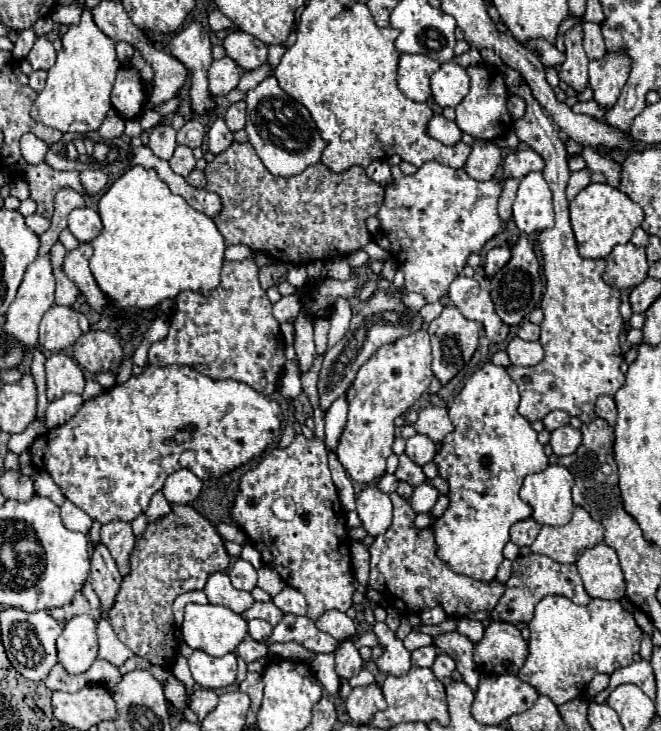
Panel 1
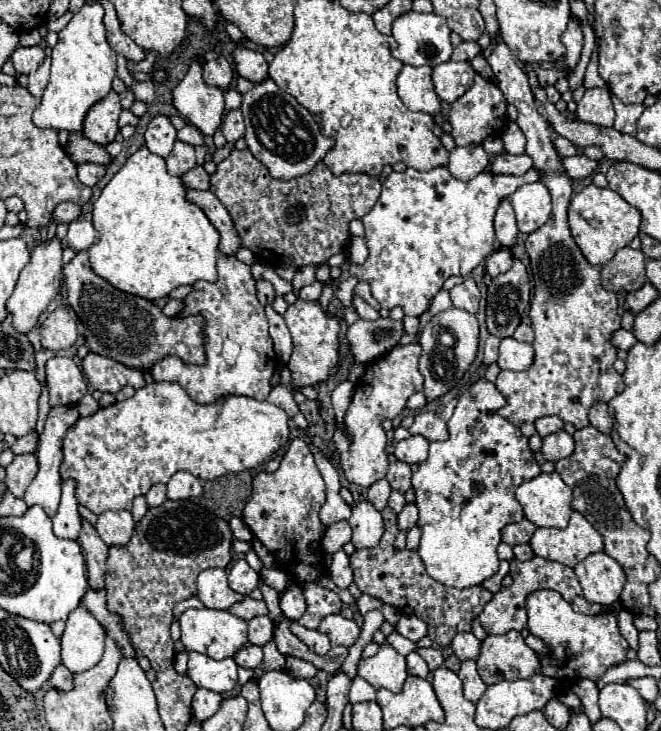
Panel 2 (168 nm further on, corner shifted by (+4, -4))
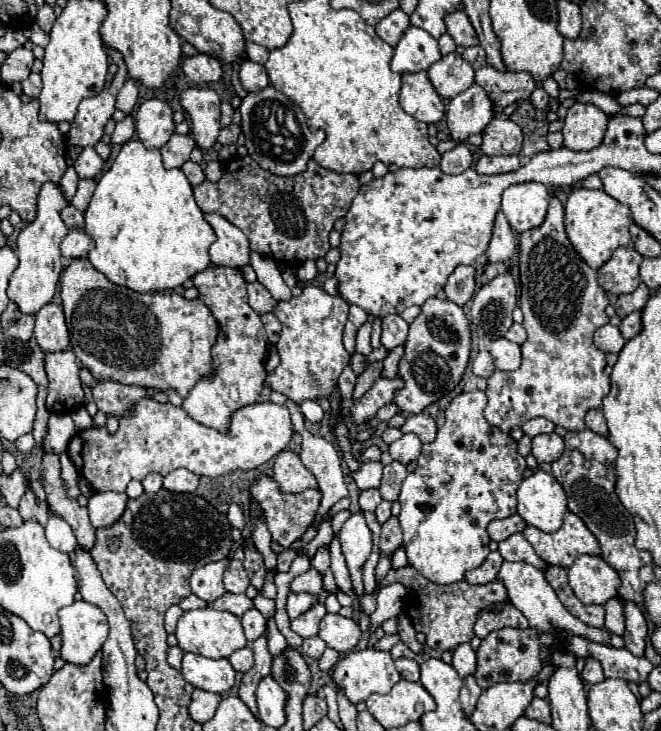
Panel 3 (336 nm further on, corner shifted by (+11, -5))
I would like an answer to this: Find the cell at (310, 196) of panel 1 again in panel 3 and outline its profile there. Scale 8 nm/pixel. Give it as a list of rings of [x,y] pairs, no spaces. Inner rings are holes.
[[[247,155],[237,163],[229,163],[217,183],[205,179],[201,185],[193,187],[193,193],[203,213],[219,213],[239,227],[249,237],[251,251],[275,261],[301,265],[307,259],[325,257],[329,251],[329,231],[335,219],[349,211],[359,187],[355,175],[323,169],[313,159],[299,175],[277,177],[261,169]]]

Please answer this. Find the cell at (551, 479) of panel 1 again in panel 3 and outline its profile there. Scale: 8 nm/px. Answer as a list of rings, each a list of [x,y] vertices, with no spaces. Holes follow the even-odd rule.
[[[537,469],[531,477],[523,479],[517,497],[517,513],[527,521],[527,525],[545,533],[553,533],[561,527],[567,511],[567,495],[551,473]]]

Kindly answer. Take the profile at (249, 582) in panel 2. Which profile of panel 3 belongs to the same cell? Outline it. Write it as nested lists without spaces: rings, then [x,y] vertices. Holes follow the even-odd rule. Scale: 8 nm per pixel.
[[[231,561],[227,571],[225,571],[225,577],[223,577],[223,583],[225,583],[225,589],[229,593],[245,593],[245,589],[249,587],[249,577],[243,569],[243,563],[241,561]]]

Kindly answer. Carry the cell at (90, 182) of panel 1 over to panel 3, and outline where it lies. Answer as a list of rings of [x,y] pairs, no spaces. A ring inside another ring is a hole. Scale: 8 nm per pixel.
[[[85,147],[81,151],[81,155],[77,157],[77,161],[75,161],[75,171],[83,179],[93,179],[93,177],[97,177],[101,173],[103,163],[105,161],[97,155],[97,151],[93,147]]]

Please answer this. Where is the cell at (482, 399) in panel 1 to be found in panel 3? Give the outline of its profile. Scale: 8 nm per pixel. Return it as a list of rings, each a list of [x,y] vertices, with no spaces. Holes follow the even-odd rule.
[[[479,389],[457,395],[445,411],[445,423],[439,427],[435,441],[423,445],[423,453],[417,459],[415,471],[407,475],[401,487],[399,523],[403,529],[403,547],[409,565],[429,581],[439,585],[463,581],[463,575],[469,569],[481,565],[489,555],[489,521],[511,517],[517,511],[515,491],[523,481],[523,471],[527,469],[527,463],[517,453],[515,439],[485,421],[485,405],[487,395]]]

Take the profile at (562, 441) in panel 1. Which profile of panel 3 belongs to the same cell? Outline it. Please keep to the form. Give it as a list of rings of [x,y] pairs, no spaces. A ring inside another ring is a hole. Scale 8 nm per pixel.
[[[557,433],[533,437],[531,455],[537,459],[537,463],[553,463],[561,457],[561,453],[563,453],[563,439]]]

